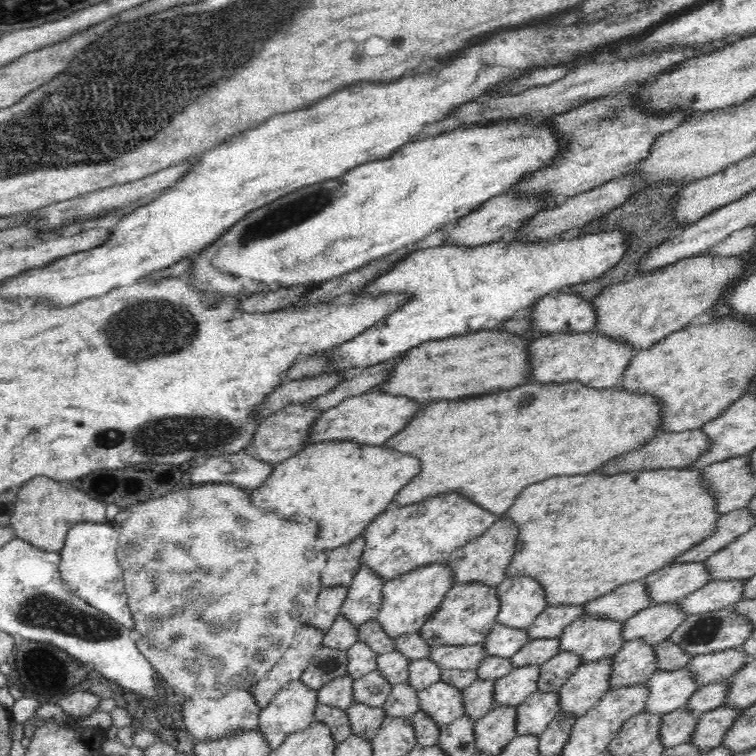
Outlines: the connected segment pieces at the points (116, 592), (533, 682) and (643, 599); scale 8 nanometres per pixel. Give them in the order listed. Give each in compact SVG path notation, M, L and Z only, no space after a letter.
M96 521L75 524L68 531L64 546L59 552L61 556L59 573L72 594L105 612L122 626L134 629L135 622L127 601L123 572L116 556L116 548L118 548L118 530L114 528L114 524Z
M540 665L514 667L508 674L496 679L494 684L493 707L515 706L522 704L528 695L538 691Z
M640 581L622 584L604 596L588 600L584 615L610 620L626 620L652 604L646 587Z

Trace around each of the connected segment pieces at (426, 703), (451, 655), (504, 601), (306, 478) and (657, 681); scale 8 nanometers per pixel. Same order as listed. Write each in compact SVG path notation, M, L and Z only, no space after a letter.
M446 681L435 682L417 693L420 709L442 727L464 715L462 690Z
M483 643L471 645L438 645L431 647L428 658L443 670L470 670L487 657Z
M528 575L506 577L496 586L500 612L496 622L512 628L527 628L547 607L542 585Z
M344 440L344 441L324 441L319 443L312 443L308 445L306 448L303 448L300 452L296 453L294 456L287 458L286 460L280 461L274 467L272 474L268 476L268 478L264 481L262 486L257 489L253 489L253 493L251 494L251 502L254 503L254 506L259 508L274 508L274 510L278 510L278 512L282 512L286 518L294 518L294 516L298 516L298 518L294 518L294 520L298 520L298 522L304 522L304 520L316 520L320 526L322 526L322 530L320 530L320 540L318 540L318 546L322 546L323 549L330 551L331 549L338 548L344 544L348 544L348 542L354 540L356 536L362 535L364 532L364 528L376 518L376 516L380 516L384 511L386 511L386 506L394 500L394 496L420 472L420 460L416 458L416 456L410 456L410 454L402 454L402 452L396 452L396 450L388 450L388 448L382 448L382 446L378 445L368 445L368 444L358 444L356 441Z
M687 666L672 671L656 671L650 676L646 685L648 685L648 698L644 711L654 714L666 714L684 708L690 696L701 687Z

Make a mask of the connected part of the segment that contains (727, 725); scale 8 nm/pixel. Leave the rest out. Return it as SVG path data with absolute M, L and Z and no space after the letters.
M724 705L700 715L690 743L700 751L708 751L722 745L722 738L732 728L736 718L742 714L741 708Z

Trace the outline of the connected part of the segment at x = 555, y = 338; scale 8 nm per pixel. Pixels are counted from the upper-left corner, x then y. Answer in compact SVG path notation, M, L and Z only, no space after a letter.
M594 331L544 334L528 344L531 371L526 382L546 384L580 381L592 388L618 387L636 353L628 342L601 336Z

